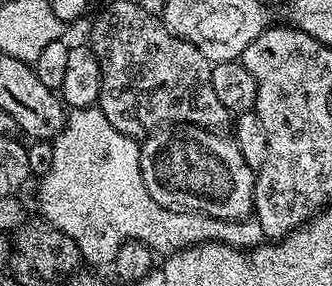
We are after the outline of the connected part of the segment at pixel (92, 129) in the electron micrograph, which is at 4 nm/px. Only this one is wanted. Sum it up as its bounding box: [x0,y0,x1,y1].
[37,107,266,265]

